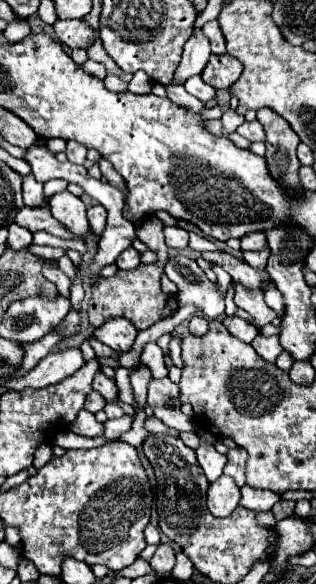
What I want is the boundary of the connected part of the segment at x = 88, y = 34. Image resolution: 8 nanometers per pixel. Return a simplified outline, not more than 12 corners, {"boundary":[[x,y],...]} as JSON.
{"boundary":[[57,20],[53,30],[69,48],[87,48],[93,30],[81,20]]}

